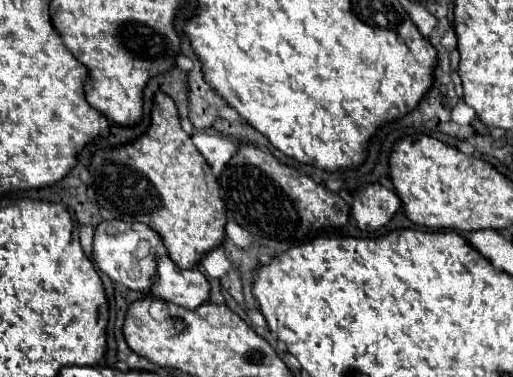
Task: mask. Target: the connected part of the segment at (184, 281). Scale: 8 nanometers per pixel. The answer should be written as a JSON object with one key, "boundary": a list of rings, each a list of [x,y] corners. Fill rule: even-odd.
{"boundary":[[[167,255],[157,259],[159,281],[153,285],[153,295],[163,295],[165,301],[185,309],[197,309],[209,301],[211,285],[199,269],[183,271]]]}

